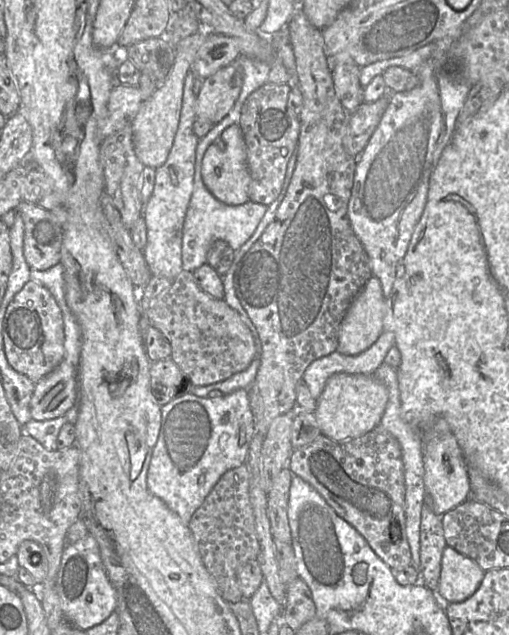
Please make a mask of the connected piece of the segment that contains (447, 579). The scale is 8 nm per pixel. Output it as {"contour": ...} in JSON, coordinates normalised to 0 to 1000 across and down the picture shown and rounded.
{"contour":[[[876,860],[859,929],[880,948],[908,948],[941,926],[953,899],[927,880]]]}

